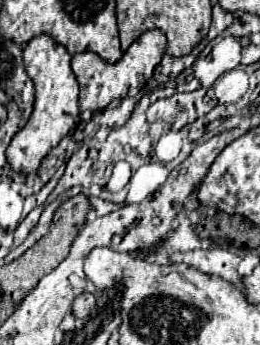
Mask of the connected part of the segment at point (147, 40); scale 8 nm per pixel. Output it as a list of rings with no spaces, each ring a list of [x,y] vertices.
[[[157,28],[153,30],[147,30],[141,34],[139,40],[135,40],[127,52],[123,54],[123,58],[115,64],[109,64],[105,62],[99,54],[95,52],[79,52],[73,56],[71,60],[71,68],[73,68],[73,74],[79,82],[79,88],[81,88],[81,94],[79,94],[79,106],[81,110],[91,110],[91,112],[97,112],[97,110],[103,110],[111,100],[115,98],[125,98],[127,92],[129,92],[129,84],[131,84],[131,78],[139,76],[139,84],[143,84],[153,76],[153,70],[155,66],[161,62],[163,58],[163,52],[165,52],[165,34]]]

